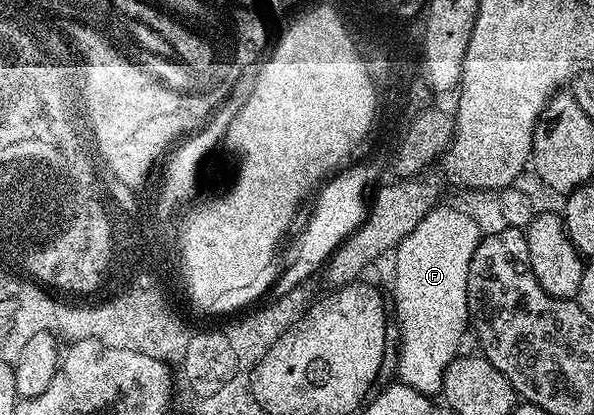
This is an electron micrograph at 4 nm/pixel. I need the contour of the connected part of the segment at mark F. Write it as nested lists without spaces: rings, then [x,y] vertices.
[[[453,213],[446,220],[428,220],[422,226],[422,233],[412,236],[400,254],[400,270],[398,273],[398,302],[400,302],[400,312],[402,312],[402,320],[404,320],[404,328],[399,332],[400,342],[398,342],[399,349],[399,366],[397,377],[404,385],[420,391],[428,397],[435,397],[443,391],[443,384],[445,378],[445,370],[452,363],[461,350],[460,344],[464,338],[465,332],[468,332],[470,326],[470,312],[468,304],[468,286],[469,286],[469,268],[470,262],[473,260],[474,252],[477,250],[477,244],[480,243],[482,233],[480,232],[476,222],[470,217],[466,217],[460,213]]]

